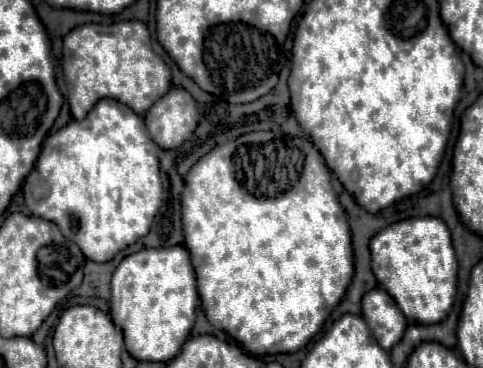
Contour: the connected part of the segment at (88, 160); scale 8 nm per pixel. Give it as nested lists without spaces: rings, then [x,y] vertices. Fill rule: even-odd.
[[[102,98],[82,122],[72,120],[46,138],[42,154],[22,188],[26,206],[34,216],[58,224],[66,238],[78,242],[88,260],[108,262],[120,250],[148,234],[152,220],[162,206],[158,152],[160,148],[154,146],[142,116],[118,100]]]

